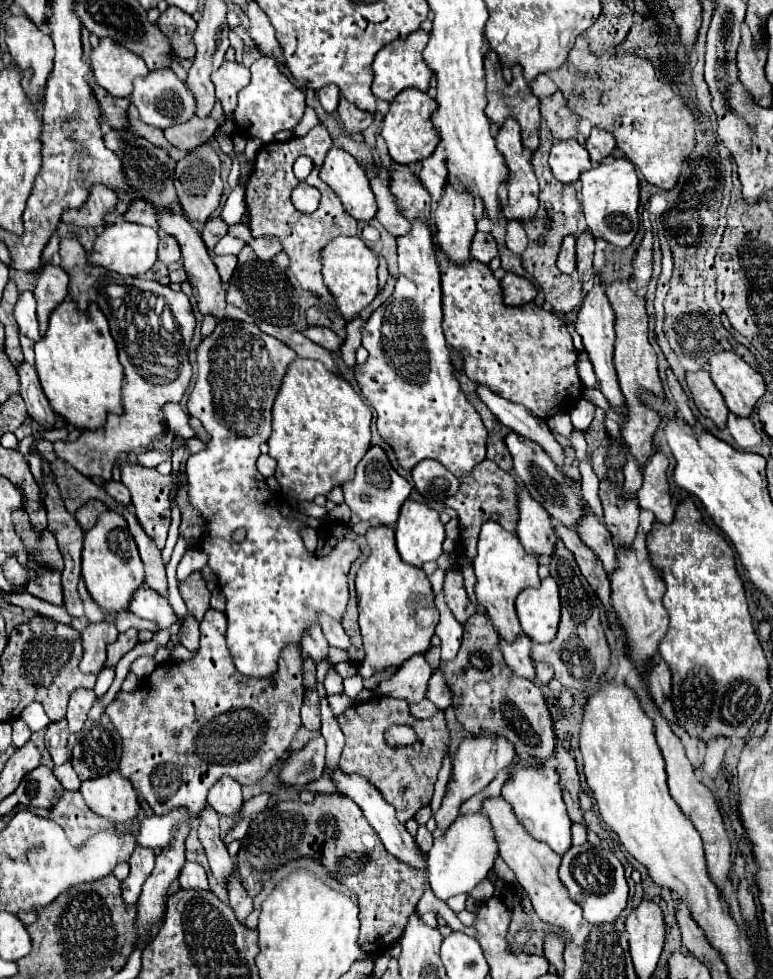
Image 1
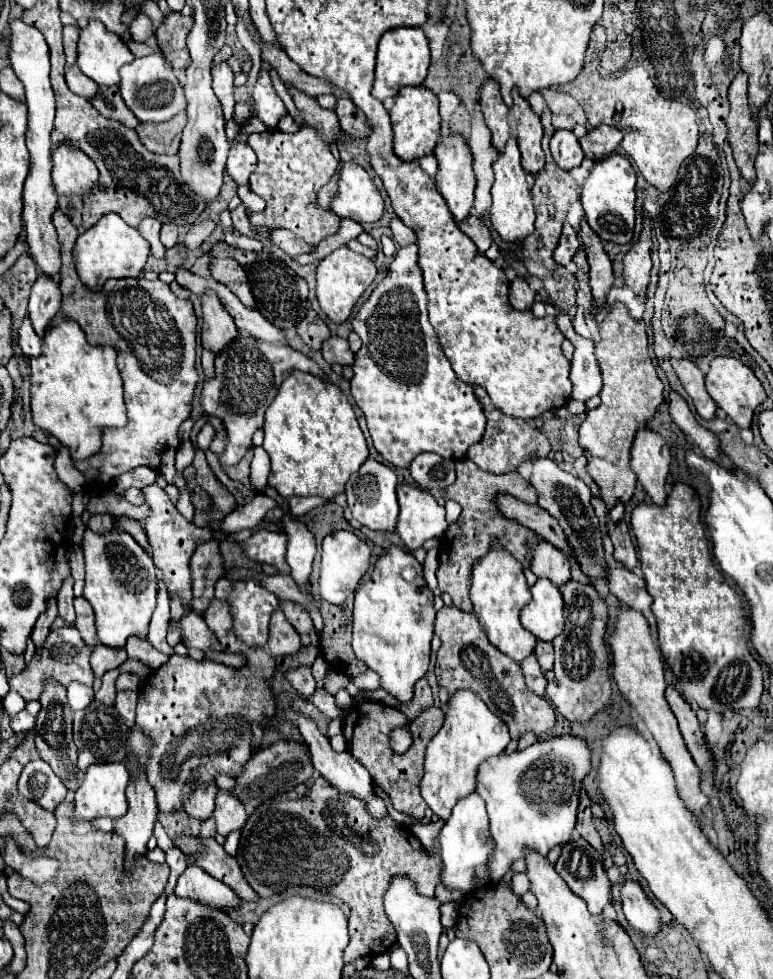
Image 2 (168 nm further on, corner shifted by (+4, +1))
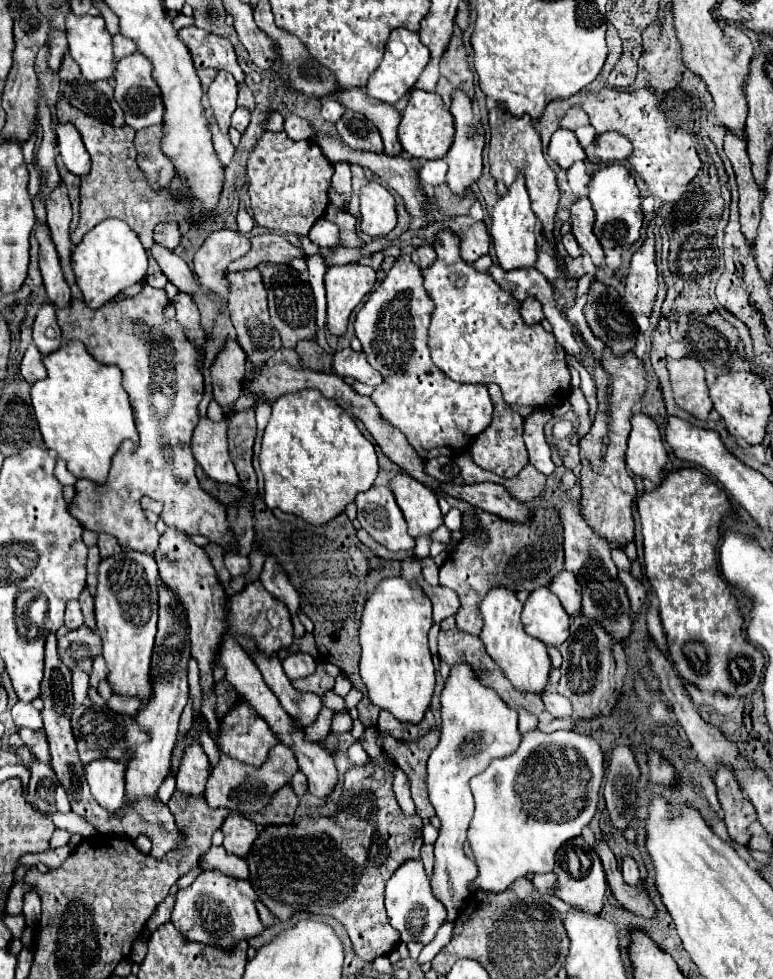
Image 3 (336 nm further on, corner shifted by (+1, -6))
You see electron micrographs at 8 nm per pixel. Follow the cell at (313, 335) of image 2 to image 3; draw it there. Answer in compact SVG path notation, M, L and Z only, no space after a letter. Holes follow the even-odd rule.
M302 340L298 342L296 346L296 352L298 352L298 358L302 360L302 366L304 368L310 368L310 370L316 370L316 372L330 372L332 370L332 356L328 356L320 346L318 342L312 342L312 340Z

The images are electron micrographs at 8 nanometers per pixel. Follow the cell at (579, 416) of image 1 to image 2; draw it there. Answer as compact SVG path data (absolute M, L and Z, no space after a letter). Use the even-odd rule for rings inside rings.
M563 311L557 313L557 325L561 333L575 345L575 353L571 361L571 383L573 383L571 397L585 403L591 397L599 395L601 391L601 371L593 353L593 341L579 337L573 331L569 315Z

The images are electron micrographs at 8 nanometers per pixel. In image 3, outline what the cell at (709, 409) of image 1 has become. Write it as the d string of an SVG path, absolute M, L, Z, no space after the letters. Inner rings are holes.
M688 356L678 360L668 358L668 372L678 408L690 412L698 420L706 420L712 410L712 402L708 396L702 364Z

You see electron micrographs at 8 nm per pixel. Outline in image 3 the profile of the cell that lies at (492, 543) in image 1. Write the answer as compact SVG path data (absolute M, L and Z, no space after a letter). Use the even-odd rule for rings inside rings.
M492 588L486 594L486 598L482 600L480 610L484 616L484 628L482 628L480 638L484 640L486 650L492 656L492 660L500 666L500 670L516 686L516 690L542 694L548 684L552 662L550 662L544 642L540 642L524 632L522 622L520 622L522 602L518 602L516 594L508 588Z

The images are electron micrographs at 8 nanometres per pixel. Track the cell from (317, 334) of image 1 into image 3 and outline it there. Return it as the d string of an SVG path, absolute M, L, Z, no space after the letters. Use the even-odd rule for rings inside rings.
M344 348L334 354L334 372L338 376L352 376L368 386L378 386L384 382L380 372L370 368L364 352L354 352L352 348Z

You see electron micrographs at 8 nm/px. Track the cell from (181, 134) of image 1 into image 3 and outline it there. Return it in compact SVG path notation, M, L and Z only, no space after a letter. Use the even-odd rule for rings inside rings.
M150 126L138 130L134 138L134 146L138 150L136 162L140 164L140 170L148 174L148 184L152 184L152 188L156 190L168 188L174 176L172 162L160 150L160 138L162 138L162 126Z

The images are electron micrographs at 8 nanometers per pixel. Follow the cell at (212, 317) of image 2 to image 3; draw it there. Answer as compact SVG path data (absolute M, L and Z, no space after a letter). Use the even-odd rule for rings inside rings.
M228 340L226 342L226 348L218 354L214 366L210 368L212 372L212 386L214 386L214 400L222 406L222 412L224 412L224 418L228 418L232 412L234 412L234 402L238 400L242 388L240 384L244 384L244 372L246 372L246 354L244 350L238 346L238 342L234 340Z

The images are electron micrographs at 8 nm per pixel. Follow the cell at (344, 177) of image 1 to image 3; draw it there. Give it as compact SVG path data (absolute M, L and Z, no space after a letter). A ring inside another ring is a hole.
M368 182L360 192L360 230L372 238L380 238L394 230L394 226L394 196L382 184Z

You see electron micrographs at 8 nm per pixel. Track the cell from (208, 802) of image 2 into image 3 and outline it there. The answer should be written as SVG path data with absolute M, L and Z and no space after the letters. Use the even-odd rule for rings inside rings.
M192 744L192 748L184 748L184 760L180 760L178 768L178 790L188 794L202 794L208 780L208 756L204 754L200 744Z

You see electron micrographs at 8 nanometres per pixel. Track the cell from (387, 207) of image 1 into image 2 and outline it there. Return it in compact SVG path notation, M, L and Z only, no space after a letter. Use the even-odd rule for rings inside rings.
M397 217L391 219L389 229L391 229L391 233L393 233L393 241L399 243L399 245L409 245L409 243L415 243L415 241L417 241L413 229L409 229L407 225L403 225L403 221L399 221Z

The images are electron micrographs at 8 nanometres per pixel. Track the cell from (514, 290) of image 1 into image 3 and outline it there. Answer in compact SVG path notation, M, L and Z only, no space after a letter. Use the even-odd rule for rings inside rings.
M526 298L522 302L522 310L520 310L522 318L526 324L538 324L542 322L544 318L544 312L542 312L542 304L536 300L536 298Z

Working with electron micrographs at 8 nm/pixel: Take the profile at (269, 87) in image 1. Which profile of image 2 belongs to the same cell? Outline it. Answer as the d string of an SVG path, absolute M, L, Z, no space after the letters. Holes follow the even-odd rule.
M265 69L259 71L259 77L251 87L251 91L247 89L247 85L235 87L235 101L245 103L253 111L253 115L267 125L267 129L275 129L279 119L287 115L287 107L277 95L273 79Z

